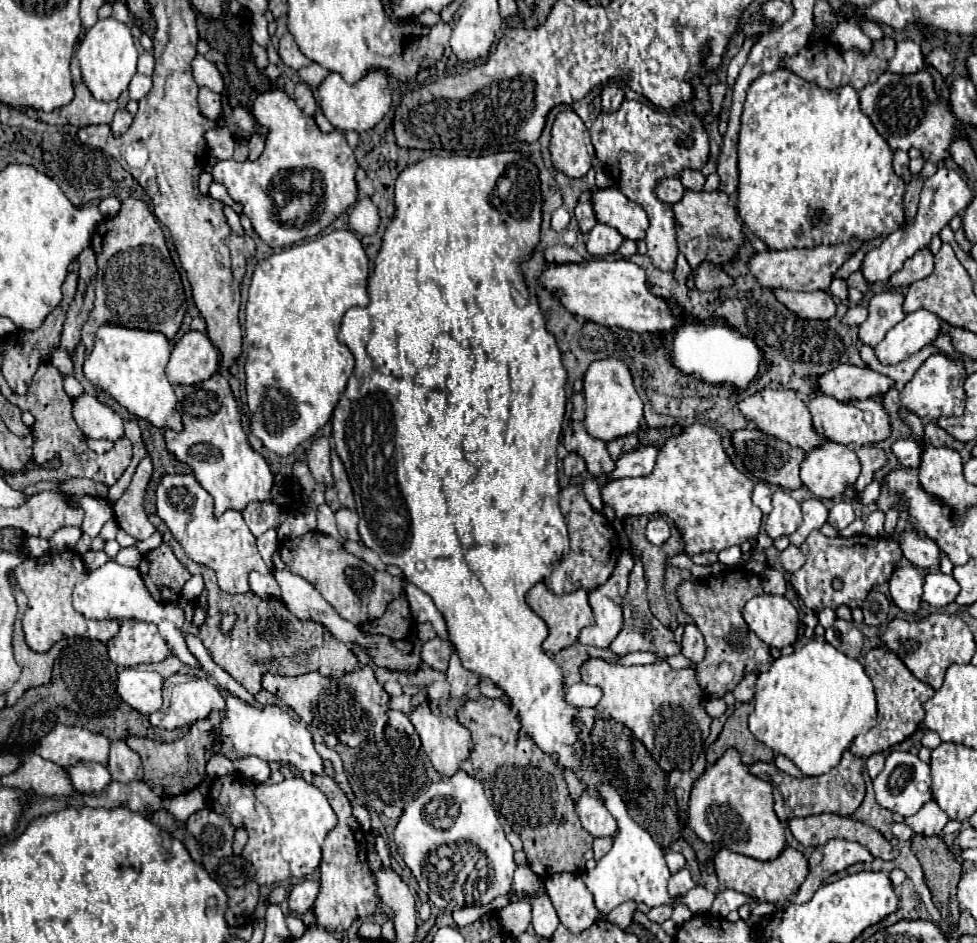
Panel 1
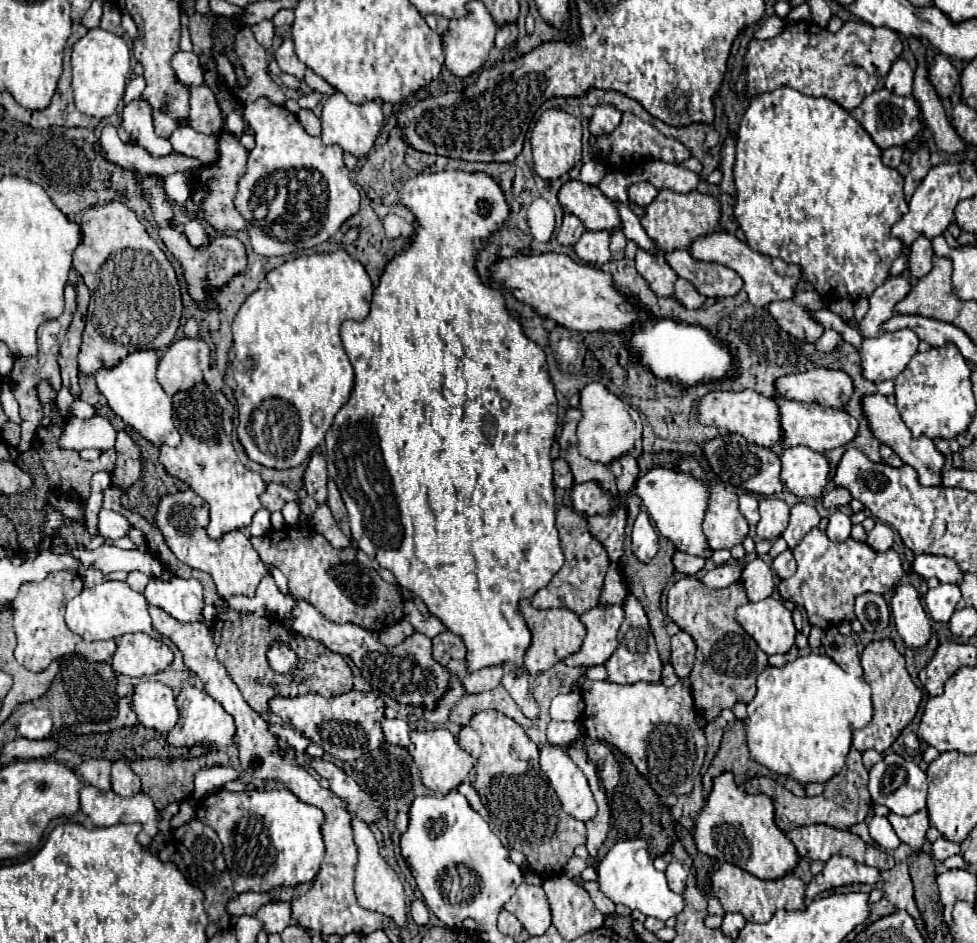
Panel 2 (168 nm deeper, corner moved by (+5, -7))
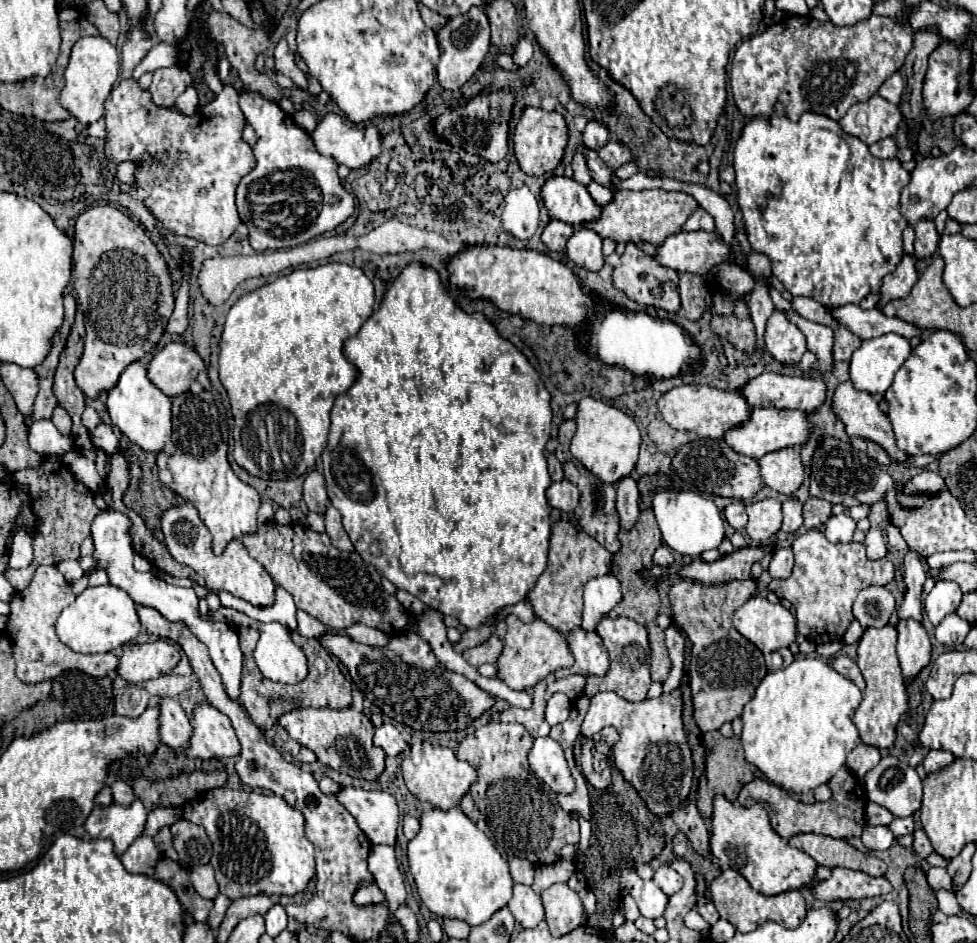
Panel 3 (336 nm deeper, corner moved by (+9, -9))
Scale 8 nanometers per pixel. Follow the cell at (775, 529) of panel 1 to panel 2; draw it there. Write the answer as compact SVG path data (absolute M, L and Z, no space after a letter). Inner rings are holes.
M762 497L758 509L760 509L760 521L756 525L756 533L760 539L774 541L788 527L790 507L782 499Z

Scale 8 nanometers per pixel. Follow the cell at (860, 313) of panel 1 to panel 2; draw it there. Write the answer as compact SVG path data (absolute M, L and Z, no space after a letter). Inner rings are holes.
M826 329L824 331L824 335L818 339L818 343L816 343L816 349L818 351L822 351L822 353L830 353L838 343L842 341L842 337L836 333L836 331L832 331L832 329Z

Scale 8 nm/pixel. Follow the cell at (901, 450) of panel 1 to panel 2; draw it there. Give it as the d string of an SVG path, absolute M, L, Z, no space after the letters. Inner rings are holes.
M880 445L880 455L882 455L882 461L886 465L892 465L892 467L902 467L904 463L900 461L900 457L888 447L888 445Z

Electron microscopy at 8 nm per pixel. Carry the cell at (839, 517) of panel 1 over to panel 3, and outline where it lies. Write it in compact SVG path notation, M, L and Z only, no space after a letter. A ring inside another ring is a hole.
M848 513L832 515L824 525L826 525L824 533L830 543L848 543L856 529L856 521Z

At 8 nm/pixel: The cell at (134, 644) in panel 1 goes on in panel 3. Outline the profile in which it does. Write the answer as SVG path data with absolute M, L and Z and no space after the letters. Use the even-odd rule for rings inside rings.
M166 639L154 643L126 643L116 671L128 683L140 683L170 673L178 661L180 653Z

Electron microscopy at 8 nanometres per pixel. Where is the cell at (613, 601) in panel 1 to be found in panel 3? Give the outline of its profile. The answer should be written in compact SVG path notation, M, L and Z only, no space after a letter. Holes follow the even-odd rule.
M576 627L568 633L568 645L574 655L574 665L568 669L558 669L554 673L556 679L568 677L572 673L606 675L610 659L608 659L608 651L604 649L604 643L596 631L584 631L582 627Z

